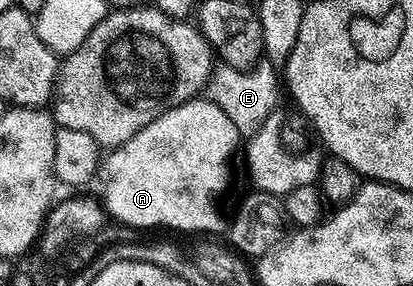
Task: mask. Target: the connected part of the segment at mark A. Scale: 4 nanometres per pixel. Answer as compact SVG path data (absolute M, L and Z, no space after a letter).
M196 96L194 98L191 98L185 104L175 106L172 108L172 110L166 110L166 112L161 116L157 116L157 120L153 120L145 128L141 128L141 132L137 132L137 136L133 136L131 139L129 139L129 141L127 141L124 146L116 146L110 151L110 153L108 153L111 154L108 156L108 158L106 155L105 170L107 166L107 183L105 183L103 186L103 194L101 193L101 201L103 205L106 206L108 214L110 214L116 222L123 222L126 226L133 226L136 228L142 228L142 226L172 226L172 228L175 230L219 230L223 226L224 229L225 218L223 222L223 214L221 211L219 211L219 197L221 197L222 194L225 193L227 190L227 181L229 181L231 178L231 157L234 156L235 149L238 148L239 142L241 146L241 135L239 133L238 128L234 126L232 120L229 120L229 116L227 116L226 113L221 110L217 103L211 102L210 99L208 99L206 96Z

